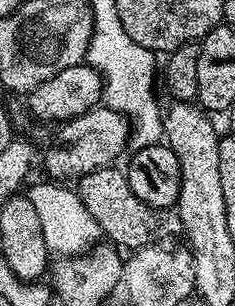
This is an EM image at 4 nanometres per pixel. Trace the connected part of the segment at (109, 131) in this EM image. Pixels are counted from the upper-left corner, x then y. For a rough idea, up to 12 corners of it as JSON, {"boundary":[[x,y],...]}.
{"boundary":[[97,106],[66,120],[43,167],[78,181],[128,150],[127,116]]}

